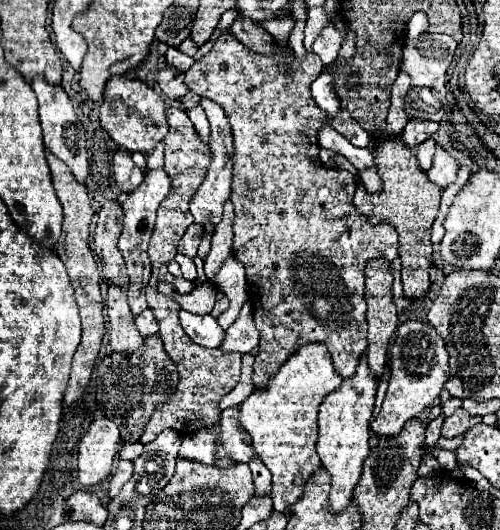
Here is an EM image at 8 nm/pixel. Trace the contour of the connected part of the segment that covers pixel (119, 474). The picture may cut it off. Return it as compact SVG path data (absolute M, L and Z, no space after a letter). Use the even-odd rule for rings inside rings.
M120 460L118 462L118 468L110 480L110 488L122 488L132 476L132 462L126 462L126 460Z

